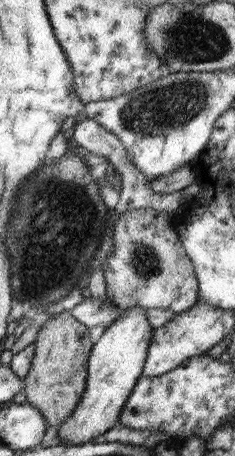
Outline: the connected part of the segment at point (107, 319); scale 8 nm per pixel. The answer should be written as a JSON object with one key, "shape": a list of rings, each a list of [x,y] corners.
{"shape":[[[109,296],[85,298],[70,312],[75,320],[84,324],[88,329],[97,328],[97,326],[107,328],[115,323],[115,320],[119,319],[119,316],[123,315],[123,313],[125,313],[125,310],[115,306]]]}

